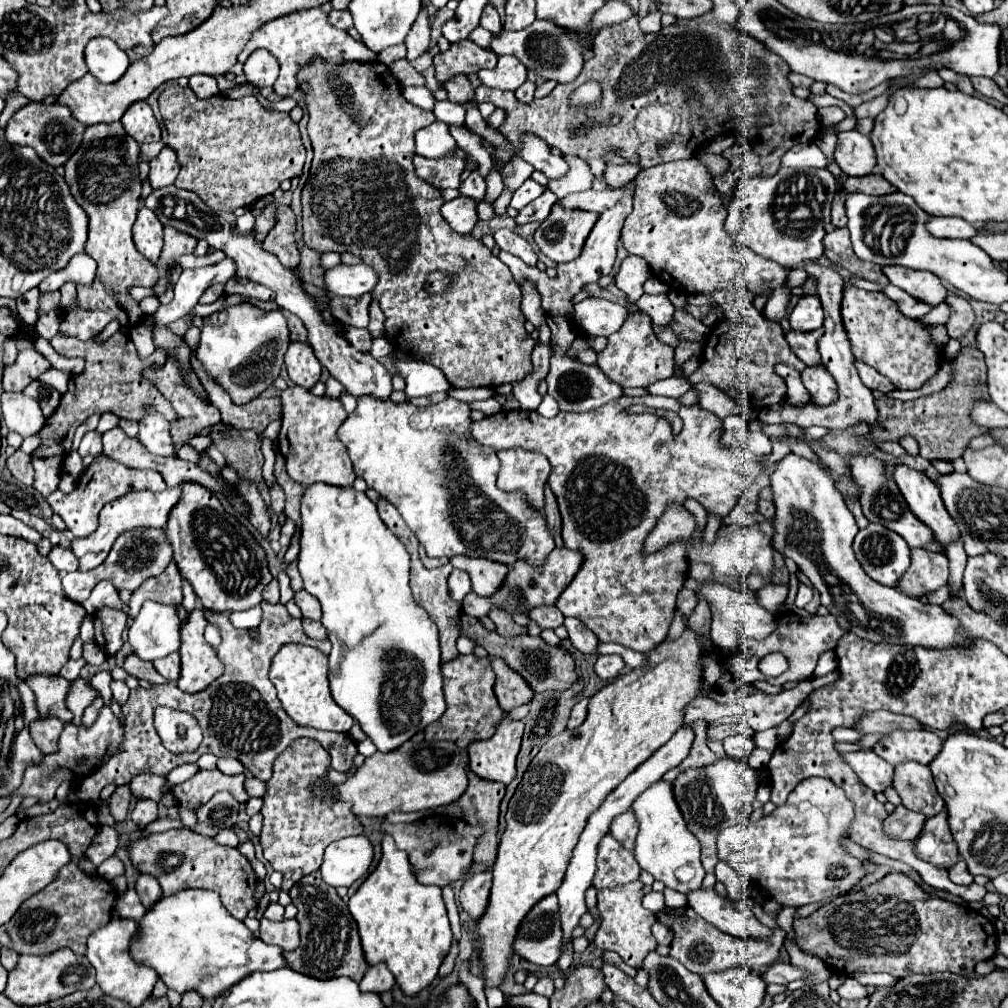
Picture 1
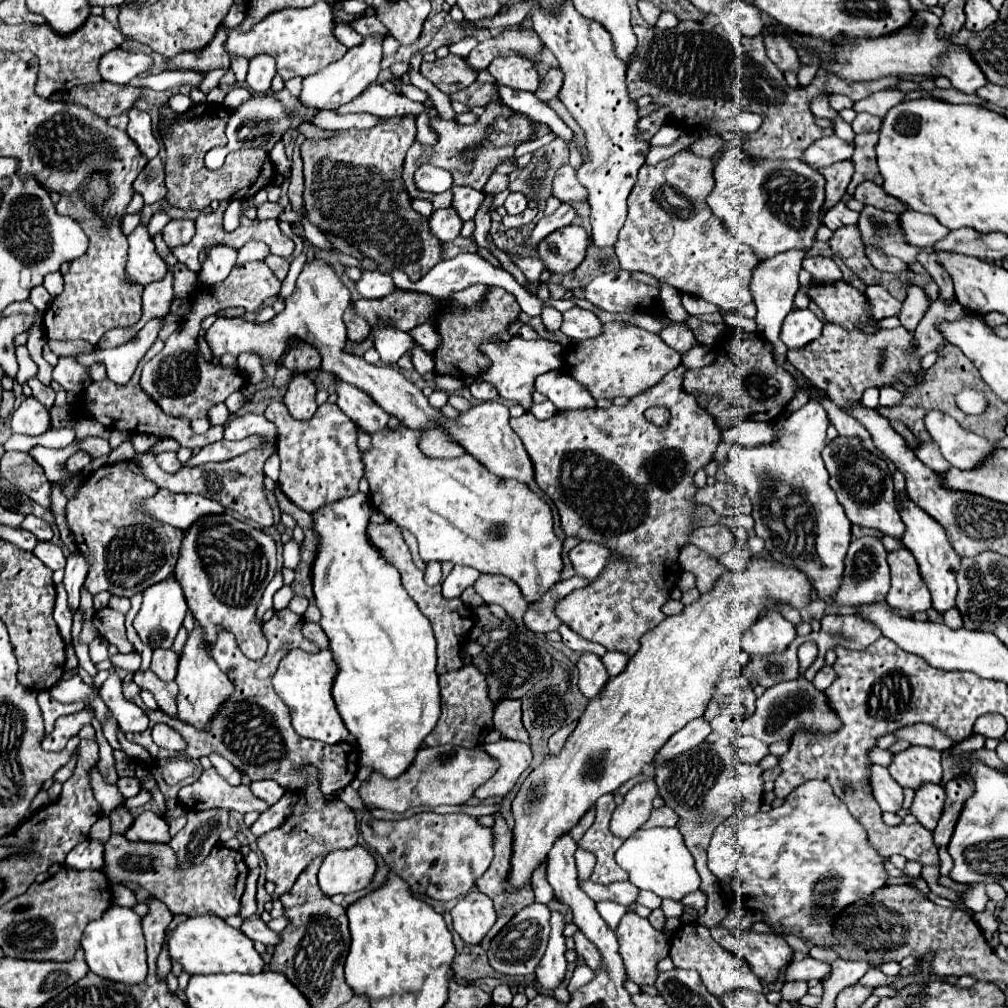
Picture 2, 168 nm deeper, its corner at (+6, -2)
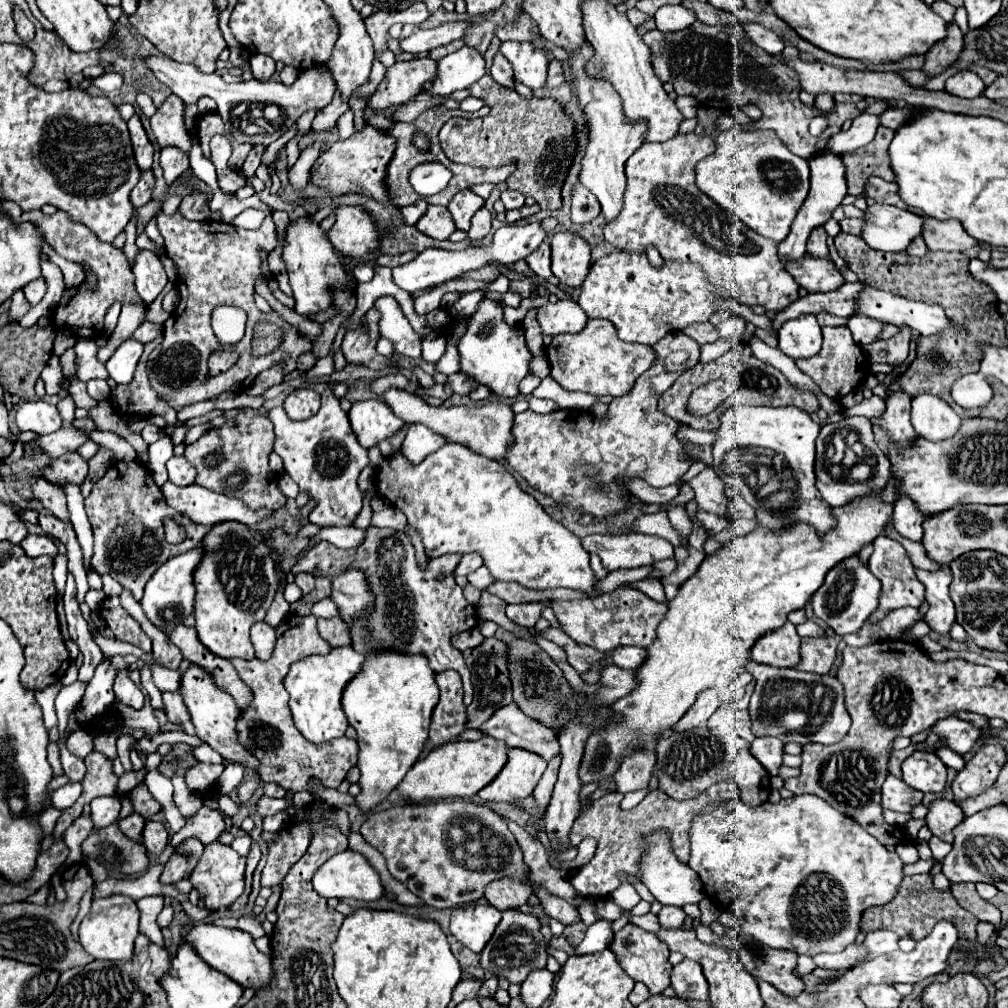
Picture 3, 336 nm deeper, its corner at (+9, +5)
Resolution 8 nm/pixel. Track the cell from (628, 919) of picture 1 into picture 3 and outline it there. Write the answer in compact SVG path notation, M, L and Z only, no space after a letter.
M626 924L622 930L618 930L610 942L610 950L616 954L620 966L626 970L626 974L636 980L644 982L650 990L650 994L662 994L664 988L668 988L668 972L672 970L672 964L668 962L670 950L668 946L652 932L642 930L636 924Z

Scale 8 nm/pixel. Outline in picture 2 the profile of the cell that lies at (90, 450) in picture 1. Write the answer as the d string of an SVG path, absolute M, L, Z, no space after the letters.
M77 451L67 459L65 465L67 465L69 473L79 473L79 471L83 471L85 465L89 465L89 461L91 461L91 455L87 455L85 451Z

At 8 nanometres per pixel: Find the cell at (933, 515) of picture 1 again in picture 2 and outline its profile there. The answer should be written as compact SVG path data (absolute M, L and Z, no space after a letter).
M907 499L903 503L901 519L907 527L901 541L905 543L905 547L911 551L911 555L915 557L915 561L919 565L919 575L925 581L925 585L929 587L929 593L931 593L931 599L933 599L933 609L937 613L945 613L947 609L955 607L955 593L957 593L955 575L957 575L961 557L953 551L943 527L939 523L935 523L935 519L931 519L927 513L923 513L919 507L915 507L913 501Z

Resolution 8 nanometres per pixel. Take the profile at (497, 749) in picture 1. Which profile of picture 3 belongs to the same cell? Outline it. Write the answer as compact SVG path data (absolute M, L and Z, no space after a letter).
M510 748L504 768L488 786L478 792L478 796L482 800L496 802L510 802L514 798L530 796L546 764L548 762L544 762L544 758L536 756L534 752L526 752L524 748Z

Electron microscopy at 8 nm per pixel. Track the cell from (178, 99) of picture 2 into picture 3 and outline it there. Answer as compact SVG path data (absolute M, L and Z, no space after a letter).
M138 93L138 95L136 96L136 103L143 114L148 118L153 116L157 111L157 107L155 107L149 95L147 95L146 93Z

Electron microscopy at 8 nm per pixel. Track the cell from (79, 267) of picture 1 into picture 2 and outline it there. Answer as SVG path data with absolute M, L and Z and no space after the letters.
M39 285L39 287L35 287L35 289L31 289L31 295L29 295L29 301L35 305L35 309L37 311L45 311L47 307L49 307L49 303L47 303L47 299L51 299L49 297L49 293L45 291L45 287L43 285Z

